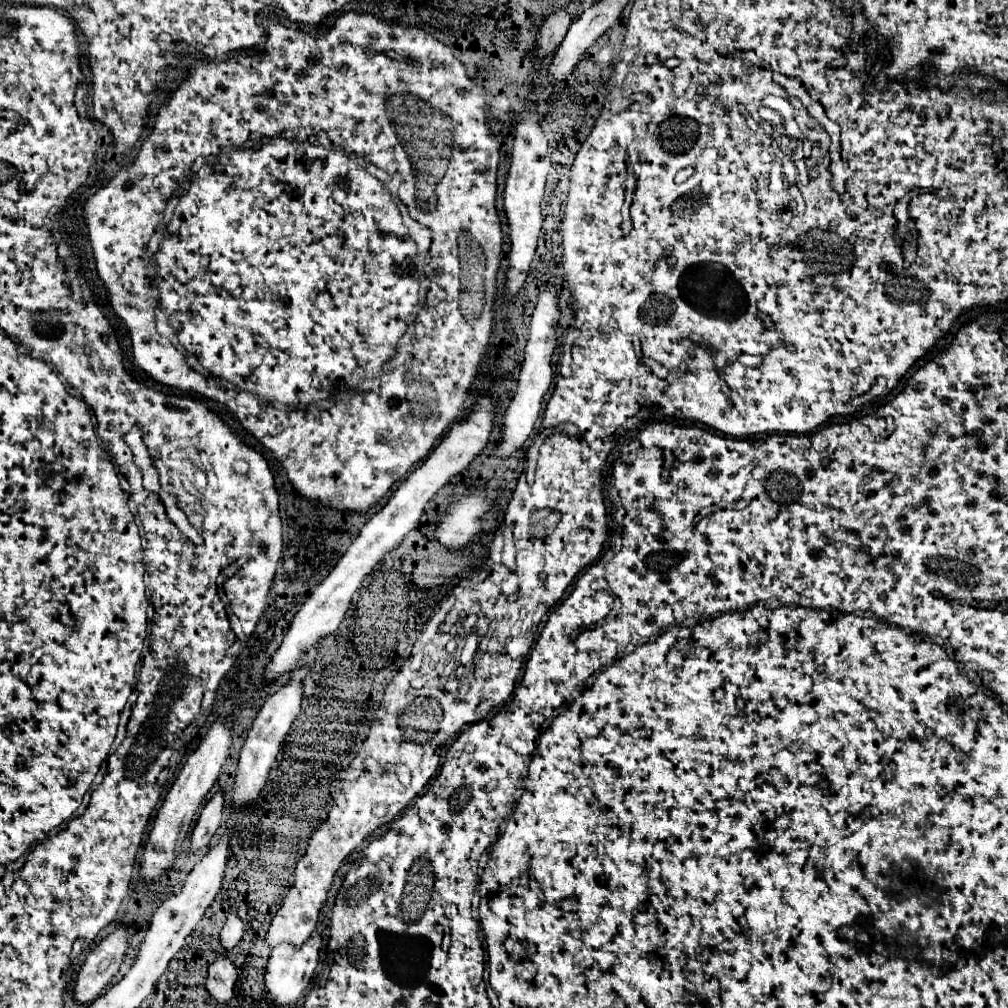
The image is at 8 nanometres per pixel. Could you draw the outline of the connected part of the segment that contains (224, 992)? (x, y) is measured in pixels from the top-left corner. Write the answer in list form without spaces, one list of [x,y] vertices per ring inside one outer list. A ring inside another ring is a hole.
[[[219,956],[209,966],[209,974],[207,974],[207,980],[205,980],[205,988],[209,990],[209,994],[217,1002],[229,1004],[233,1000],[233,994],[235,994],[237,974],[239,974],[237,966],[227,956]]]

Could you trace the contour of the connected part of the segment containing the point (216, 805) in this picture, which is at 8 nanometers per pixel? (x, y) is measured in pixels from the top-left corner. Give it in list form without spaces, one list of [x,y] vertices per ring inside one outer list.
[[[213,794],[211,800],[203,806],[201,816],[193,828],[193,850],[209,846],[213,834],[221,826],[223,818],[223,794]]]

